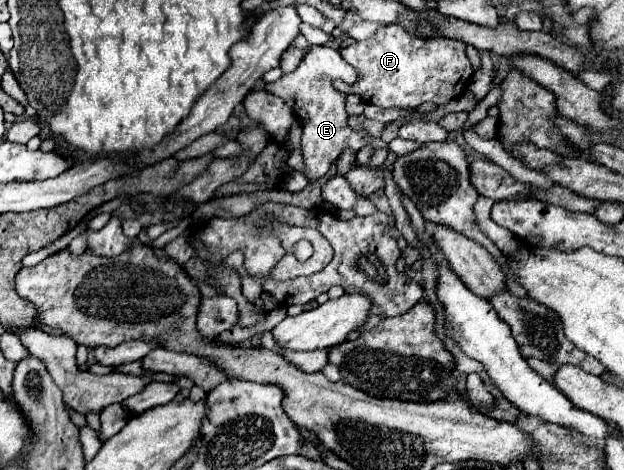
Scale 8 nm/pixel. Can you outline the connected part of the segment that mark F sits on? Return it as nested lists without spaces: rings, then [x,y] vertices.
[[[381,26],[371,38],[343,48],[341,56],[359,70],[361,82],[347,85],[335,80],[333,86],[343,94],[357,94],[379,108],[419,108],[425,102],[447,104],[465,92],[465,84],[473,74],[463,42],[413,38],[401,26]]]

